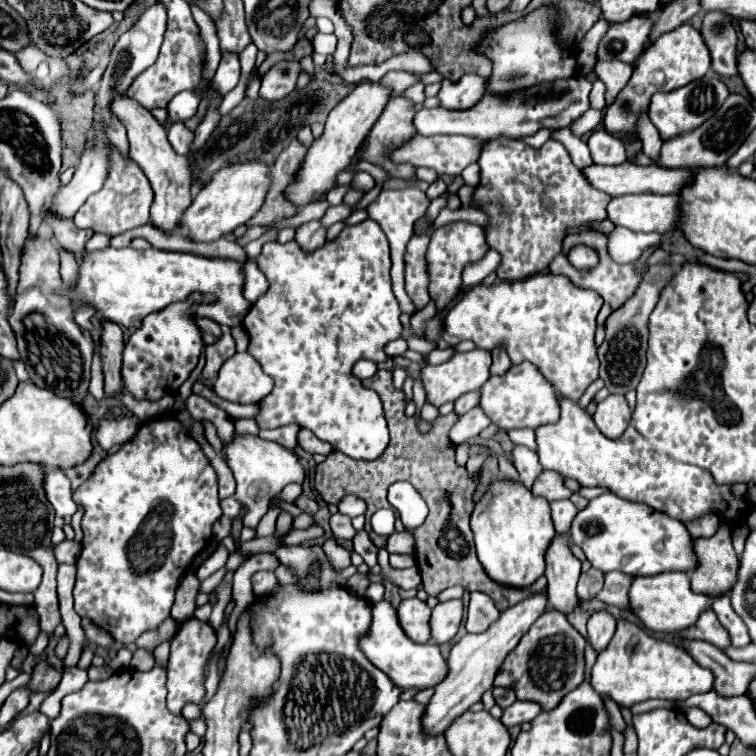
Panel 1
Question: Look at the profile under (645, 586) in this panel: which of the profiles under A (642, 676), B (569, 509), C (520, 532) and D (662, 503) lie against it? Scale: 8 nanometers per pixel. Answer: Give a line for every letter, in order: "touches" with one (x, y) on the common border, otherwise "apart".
A: touches (647, 629)
B: apart
C: apart
D: apart

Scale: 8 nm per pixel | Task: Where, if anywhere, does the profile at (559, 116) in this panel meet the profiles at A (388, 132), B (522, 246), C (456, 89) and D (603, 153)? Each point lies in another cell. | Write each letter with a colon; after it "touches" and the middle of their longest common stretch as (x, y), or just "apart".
A: touches (412, 124)
B: touches (503, 136)
C: touches (462, 109)
D: apart

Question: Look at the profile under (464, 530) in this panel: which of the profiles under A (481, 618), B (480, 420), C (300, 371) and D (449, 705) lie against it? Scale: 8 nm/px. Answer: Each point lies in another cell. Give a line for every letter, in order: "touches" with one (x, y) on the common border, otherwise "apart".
A: touches (489, 596)
B: touches (449, 431)
C: touches (386, 425)
D: touches (523, 599)

